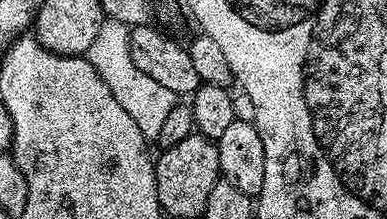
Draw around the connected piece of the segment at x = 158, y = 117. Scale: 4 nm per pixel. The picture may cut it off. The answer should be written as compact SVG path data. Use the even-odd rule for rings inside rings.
M109 18L103 19L100 34L96 34L85 57L92 62L100 78L104 78L108 90L116 94L116 102L120 102L120 106L124 106L124 110L132 114L132 122L140 126L140 134L144 134L148 142L157 141L164 121L168 119L168 114L176 103L176 97L172 90L168 90L168 86L160 86L160 82L155 82L148 74L144 74L144 70L140 70L140 66L136 66L136 62L132 62L130 28L127 24Z

